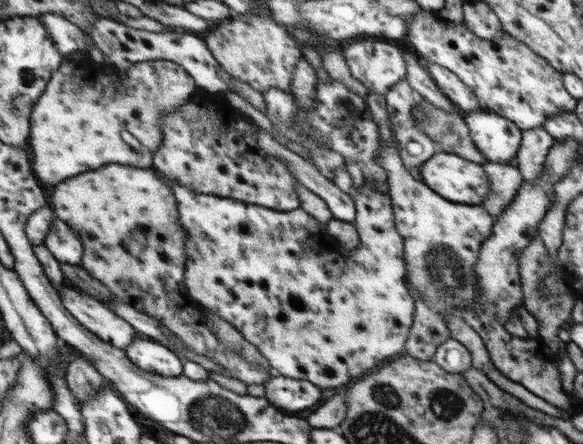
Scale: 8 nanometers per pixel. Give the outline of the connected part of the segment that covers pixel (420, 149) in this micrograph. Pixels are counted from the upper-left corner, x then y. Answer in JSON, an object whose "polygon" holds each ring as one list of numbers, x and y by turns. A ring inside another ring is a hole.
{"polygon":[[405,78,399,79,387,89,384,99,387,120,403,166,421,166,421,163,433,156,439,148,438,144,431,141,421,129,413,126,409,110,415,99,414,90]]}

